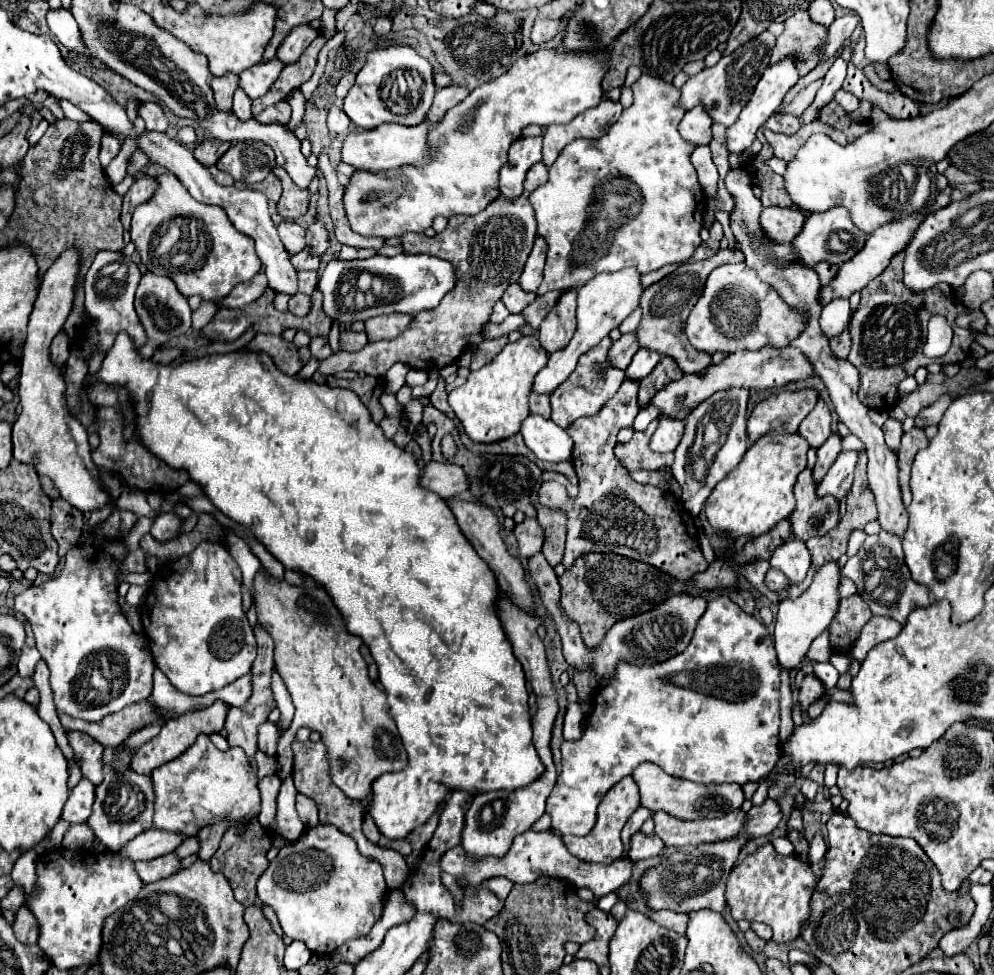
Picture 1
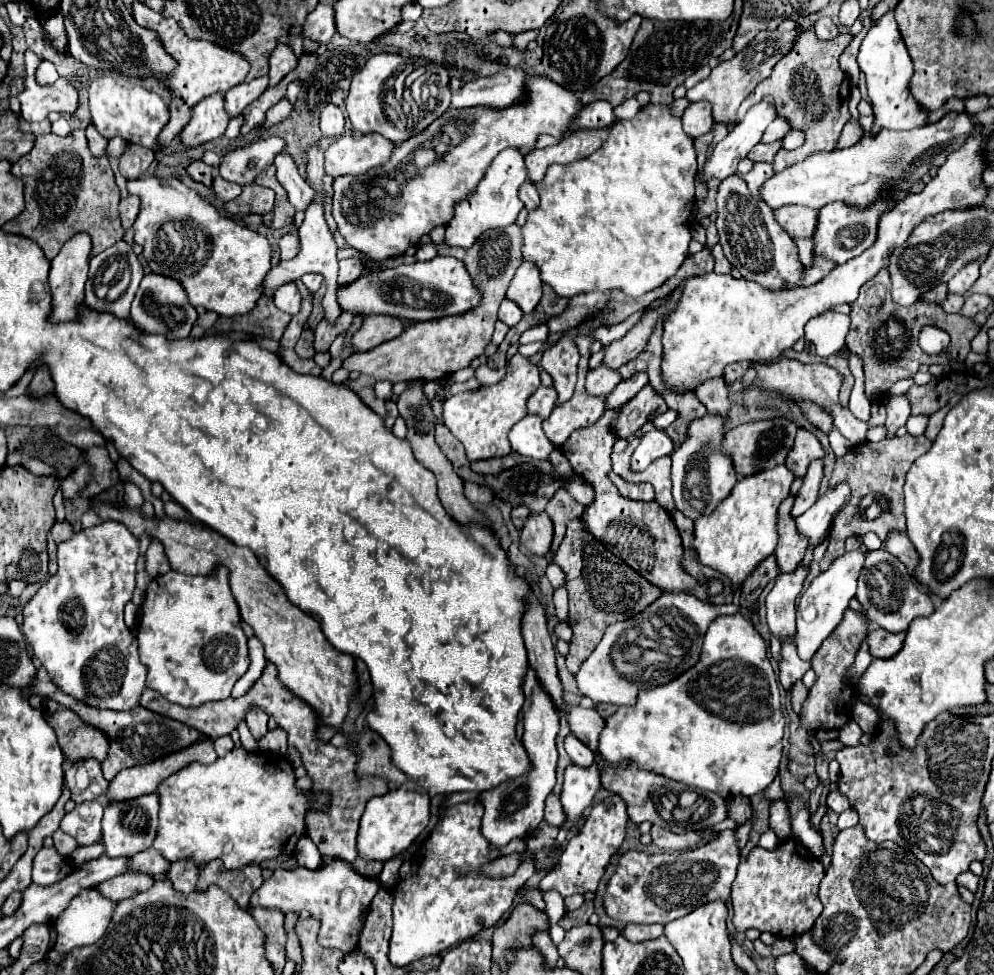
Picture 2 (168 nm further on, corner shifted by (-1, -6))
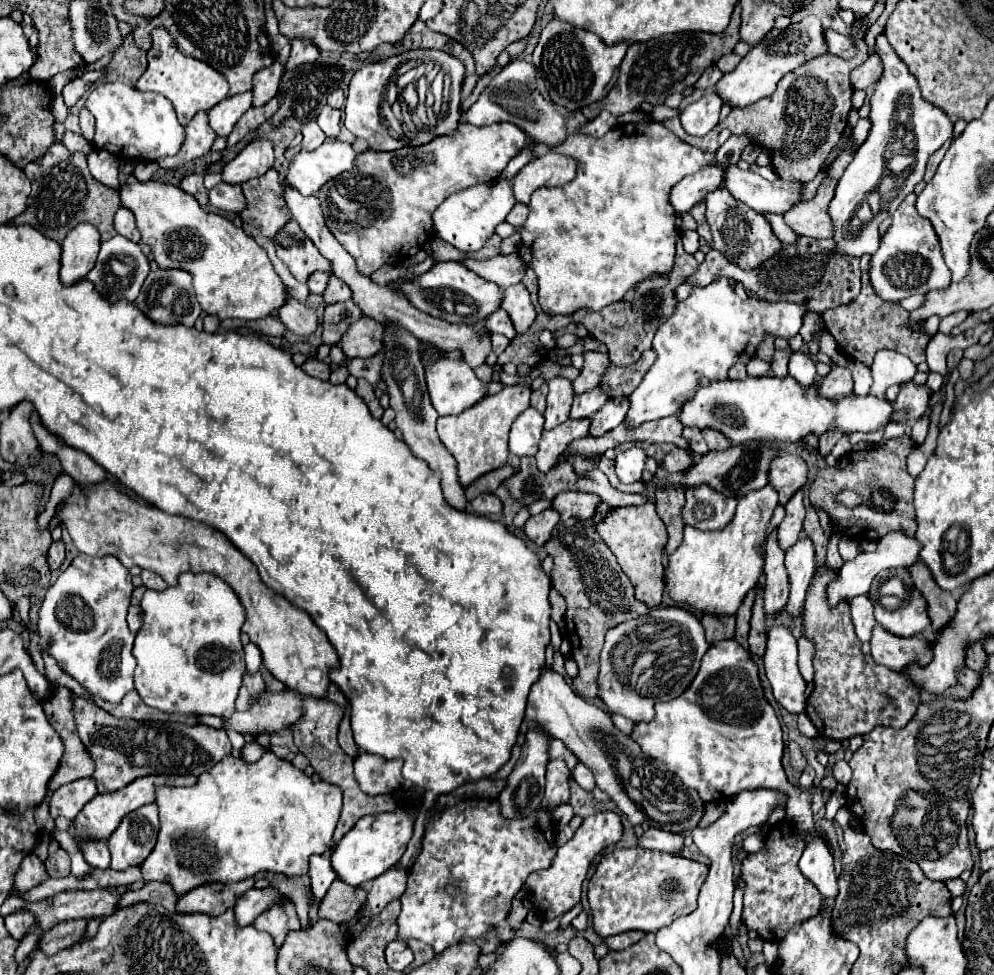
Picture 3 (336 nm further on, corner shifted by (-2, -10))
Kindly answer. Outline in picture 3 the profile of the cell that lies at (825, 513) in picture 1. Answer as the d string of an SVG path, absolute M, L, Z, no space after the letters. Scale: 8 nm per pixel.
M772 532L764 546L764 610L768 616L784 610L788 600L788 584L786 584L786 568L784 568L784 552L778 548L776 532Z

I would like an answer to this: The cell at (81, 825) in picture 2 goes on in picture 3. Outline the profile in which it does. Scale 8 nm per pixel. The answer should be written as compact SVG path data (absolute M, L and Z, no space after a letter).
M94 840L94 844L80 844L80 850L92 868L98 870L110 868L110 852L104 840Z

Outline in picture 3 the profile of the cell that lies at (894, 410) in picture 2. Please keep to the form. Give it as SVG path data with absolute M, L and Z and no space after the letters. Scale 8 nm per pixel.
M912 380L904 382L900 386L898 398L894 400L894 408L896 410L908 410L908 414L894 416L894 420L904 422L904 424L912 424L914 420L918 420L926 412L930 398L932 398L932 390L926 384L918 386Z

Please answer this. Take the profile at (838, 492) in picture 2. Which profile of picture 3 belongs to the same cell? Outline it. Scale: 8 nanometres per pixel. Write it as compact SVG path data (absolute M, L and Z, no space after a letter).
M804 538L786 552L786 572L788 572L788 584L790 584L790 598L786 604L786 612L790 618L798 618L804 604L804 594L810 586L810 580L814 576L814 544L812 540Z

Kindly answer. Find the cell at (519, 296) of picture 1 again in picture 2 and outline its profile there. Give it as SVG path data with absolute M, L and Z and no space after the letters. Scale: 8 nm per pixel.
M505 298L501 302L501 308L499 308L499 318L507 324L507 326L515 326L521 318L523 318L523 310L509 298Z

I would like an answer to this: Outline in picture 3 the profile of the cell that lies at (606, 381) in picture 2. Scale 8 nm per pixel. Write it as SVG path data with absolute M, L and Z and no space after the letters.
M598 388L584 392L582 396L574 396L570 418L574 418L574 420L592 418L604 404L606 404L606 396L602 396L602 392L598 392Z

